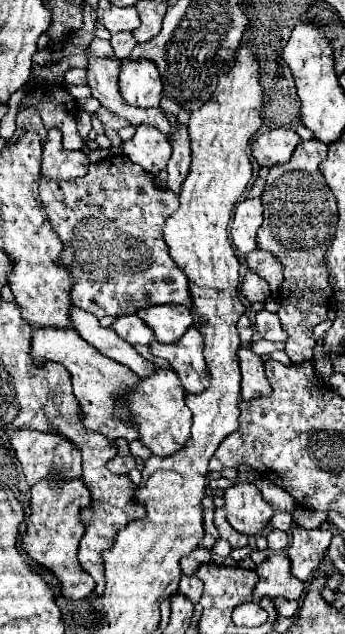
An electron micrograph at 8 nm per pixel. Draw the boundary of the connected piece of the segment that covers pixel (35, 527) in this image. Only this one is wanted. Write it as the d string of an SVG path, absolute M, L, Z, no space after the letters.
M51 469L47 479L41 479L31 487L31 517L27 521L27 533L23 535L23 549L39 565L57 575L61 591L69 599L83 599L95 589L93 577L77 559L79 539L85 531L85 525L81 523L81 511L85 507L91 507L91 491L87 485L81 479L65 479L57 469Z

